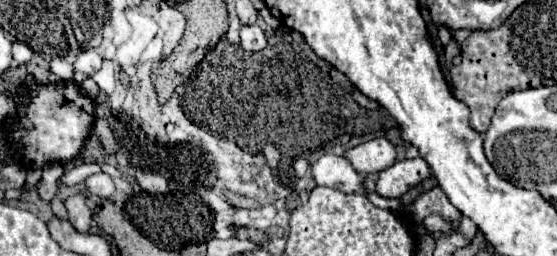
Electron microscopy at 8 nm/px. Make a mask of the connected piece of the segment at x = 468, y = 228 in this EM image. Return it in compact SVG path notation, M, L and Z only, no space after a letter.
M461 216L459 218L459 226L457 226L457 232L461 234L461 236L465 236L467 240L471 240L473 236L475 236L475 232L477 232L477 226L469 220L469 218L465 218L465 216Z

